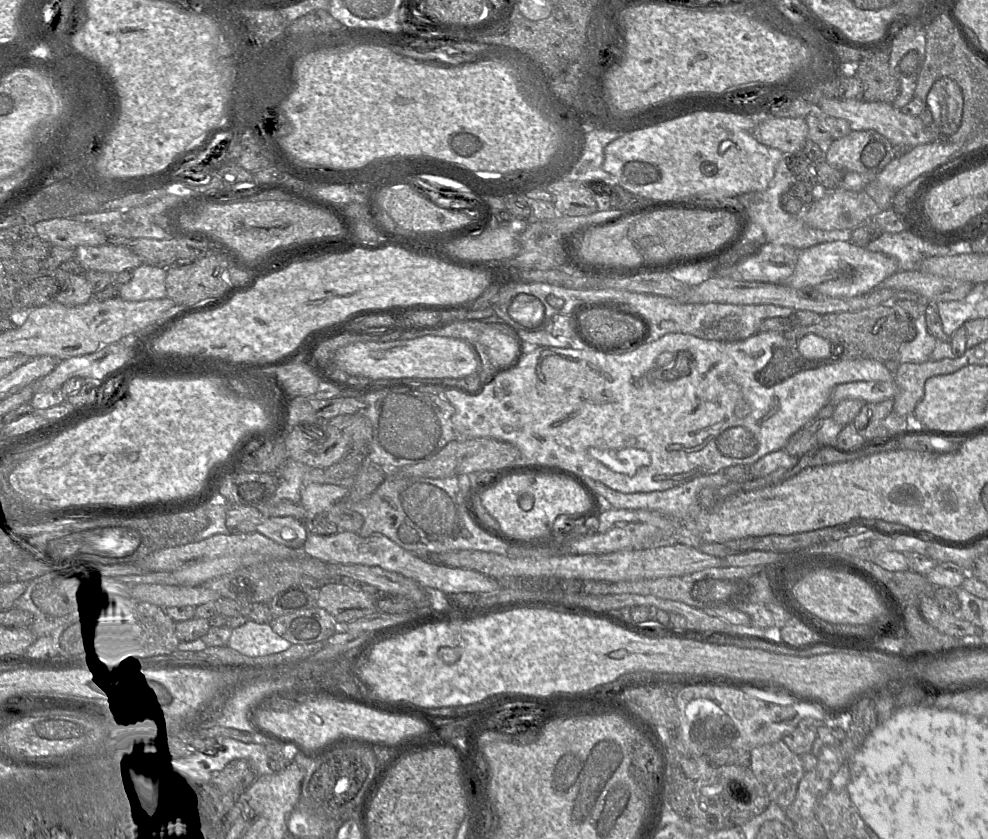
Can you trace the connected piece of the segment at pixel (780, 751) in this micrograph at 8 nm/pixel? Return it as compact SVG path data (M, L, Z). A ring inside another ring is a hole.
M781 739L750 751L750 769L764 785L770 800L788 808L804 775L800 756Z

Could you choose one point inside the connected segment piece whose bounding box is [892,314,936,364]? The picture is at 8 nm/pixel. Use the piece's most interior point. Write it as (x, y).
(918, 350)

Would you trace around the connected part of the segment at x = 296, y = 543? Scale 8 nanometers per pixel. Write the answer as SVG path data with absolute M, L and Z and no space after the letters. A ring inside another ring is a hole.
M293 517L264 518L256 532L292 549L302 549L307 539L304 524Z

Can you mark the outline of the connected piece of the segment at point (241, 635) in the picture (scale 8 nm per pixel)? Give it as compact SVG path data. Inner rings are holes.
M247 621L232 630L227 646L244 656L255 658L283 652L291 644L277 635L269 623Z

